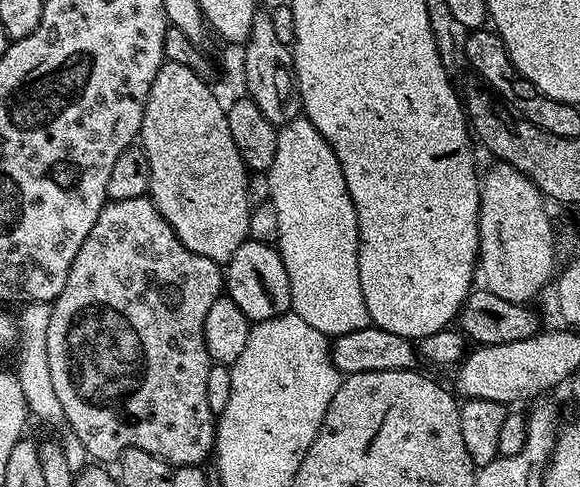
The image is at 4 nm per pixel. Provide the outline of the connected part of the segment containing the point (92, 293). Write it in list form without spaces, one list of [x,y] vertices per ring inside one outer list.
[[[147,195],[113,199],[104,203],[97,221],[93,221],[93,229],[89,229],[89,237],[85,237],[85,245],[77,249],[77,257],[73,257],[73,265],[69,269],[69,277],[65,277],[65,289],[55,298],[51,306],[48,329],[49,372],[53,379],[54,392],[64,410],[66,426],[77,433],[78,440],[92,460],[107,465],[118,460],[125,449],[136,447],[145,449],[145,453],[153,453],[158,459],[164,459],[175,467],[197,467],[212,458],[215,450],[216,412],[209,409],[209,401],[205,401],[205,380],[209,378],[209,369],[213,366],[209,353],[205,349],[203,326],[205,313],[213,306],[225,291],[225,271],[220,264],[209,261],[209,257],[201,257],[185,245],[173,233],[169,221],[161,217],[157,205]]]

